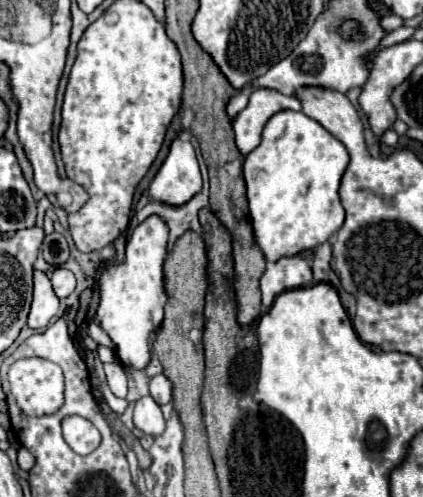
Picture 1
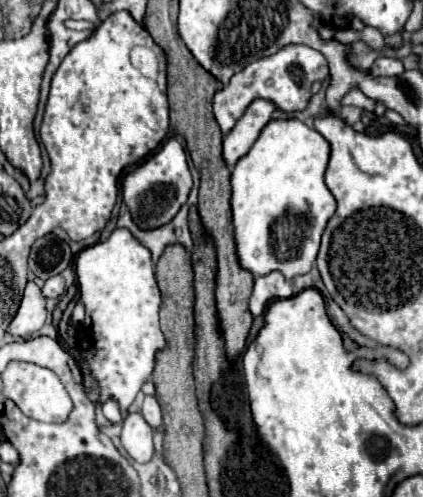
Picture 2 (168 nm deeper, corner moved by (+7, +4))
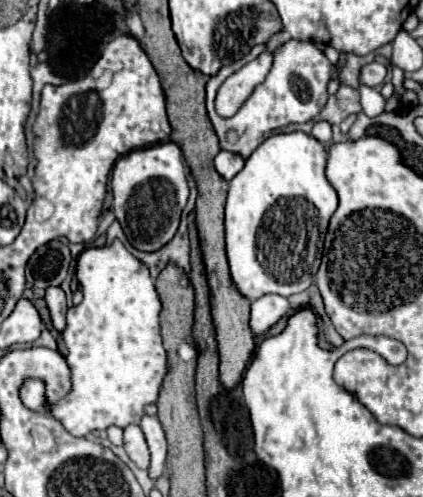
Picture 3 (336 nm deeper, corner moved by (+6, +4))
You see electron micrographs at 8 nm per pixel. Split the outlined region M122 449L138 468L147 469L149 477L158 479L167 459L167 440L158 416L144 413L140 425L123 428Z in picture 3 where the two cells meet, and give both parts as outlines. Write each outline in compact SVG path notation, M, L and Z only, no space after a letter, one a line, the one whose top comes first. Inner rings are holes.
M144 413L140 420L140 428L142 433L144 433L151 455L148 476L158 479L164 472L167 459L167 440L162 429L162 423L157 415L151 416Z
M130 424L123 428L123 447L127 457L134 462L138 468L149 469L151 455L148 449L148 443L140 425Z

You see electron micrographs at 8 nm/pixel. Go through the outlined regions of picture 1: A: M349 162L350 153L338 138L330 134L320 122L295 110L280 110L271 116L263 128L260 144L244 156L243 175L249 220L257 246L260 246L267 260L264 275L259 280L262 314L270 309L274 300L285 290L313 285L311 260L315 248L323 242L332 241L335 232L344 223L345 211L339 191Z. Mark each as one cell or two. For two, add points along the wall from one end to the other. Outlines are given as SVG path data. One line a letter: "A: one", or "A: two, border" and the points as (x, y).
A: two, border (314, 250), (301, 249), (298, 252), (283, 255), (273, 261), (267, 261)

